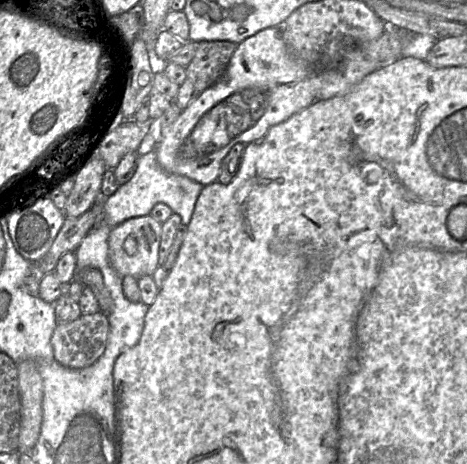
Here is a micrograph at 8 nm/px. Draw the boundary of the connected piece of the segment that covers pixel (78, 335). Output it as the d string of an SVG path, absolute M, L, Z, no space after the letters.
M102 311L81 315L69 323L58 323L51 338L54 358L64 367L82 369L94 364L104 353L110 330L108 316Z

